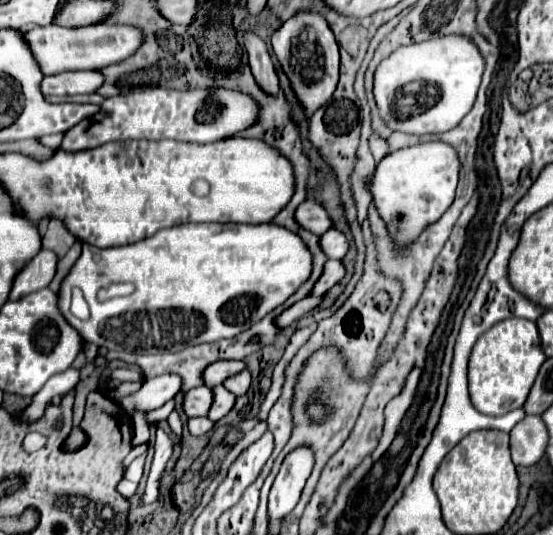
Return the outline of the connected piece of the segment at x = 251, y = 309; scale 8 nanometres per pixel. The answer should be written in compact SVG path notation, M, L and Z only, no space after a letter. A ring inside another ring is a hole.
M189 224L173 226L157 232L153 238L145 238L133 246L97 248L83 243L81 256L63 278L57 308L63 318L79 332L79 336L105 348L109 352L179 352L185 346L217 342L223 338L235 338L251 324L261 320L273 308L283 304L311 274L311 254L303 240L273 224ZM113 282L131 282L135 292L129 296L117 296L107 302L97 300L97 290L107 288ZM77 286L85 292L85 300L91 308L89 320L79 320L69 312L71 288Z

